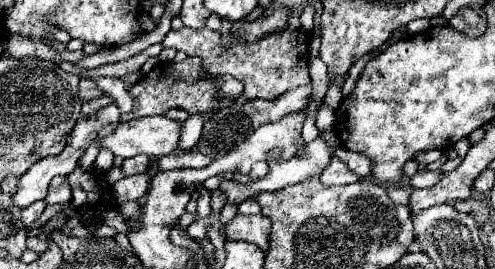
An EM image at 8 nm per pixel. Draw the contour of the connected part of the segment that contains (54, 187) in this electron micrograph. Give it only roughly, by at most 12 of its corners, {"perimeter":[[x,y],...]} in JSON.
{"perimeter":[[65,176],[49,184],[45,204],[65,204],[71,200],[71,186]]}

